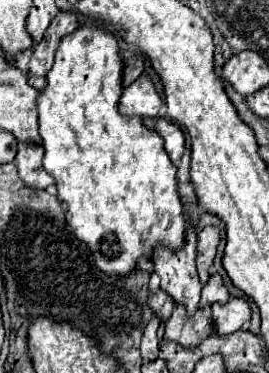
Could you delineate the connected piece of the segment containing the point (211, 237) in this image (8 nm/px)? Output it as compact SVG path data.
M208 226L198 234L198 256L196 256L196 264L198 264L198 274L200 274L200 282L206 284L208 276L210 276L210 266L214 262L216 256L216 246L220 242L220 234L216 228Z

